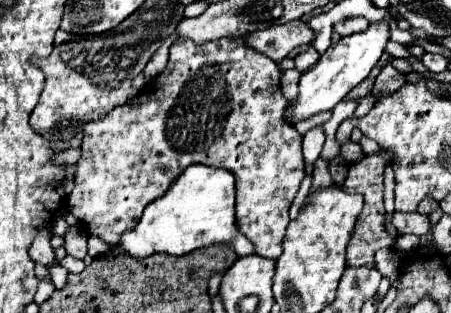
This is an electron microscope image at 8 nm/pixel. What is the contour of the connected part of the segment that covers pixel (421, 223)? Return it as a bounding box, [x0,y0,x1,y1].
[392,212,430,236]

